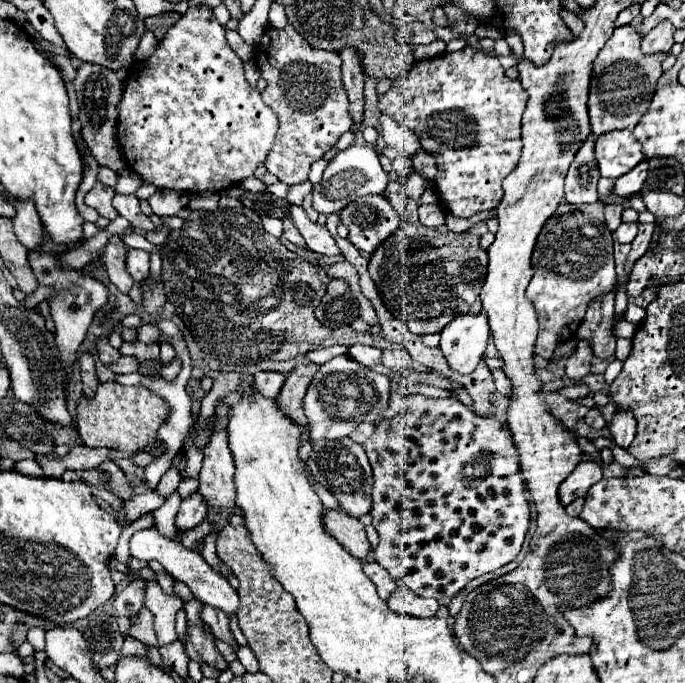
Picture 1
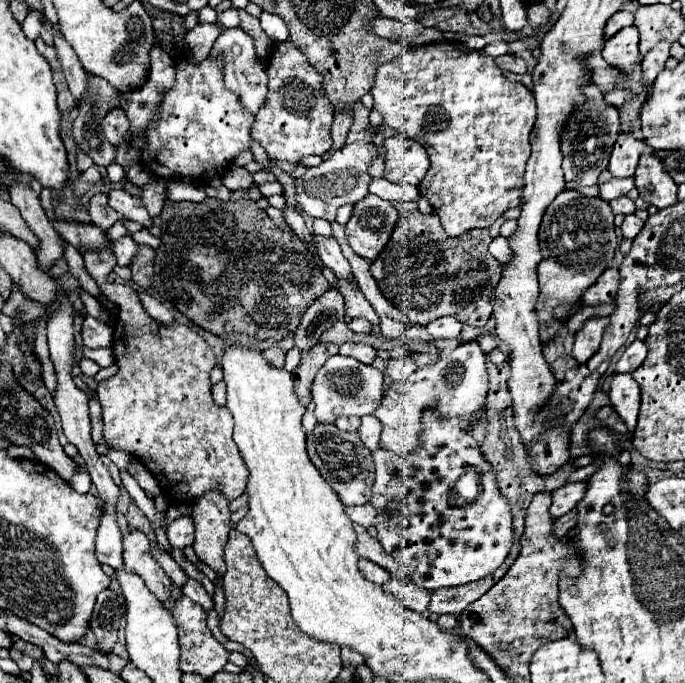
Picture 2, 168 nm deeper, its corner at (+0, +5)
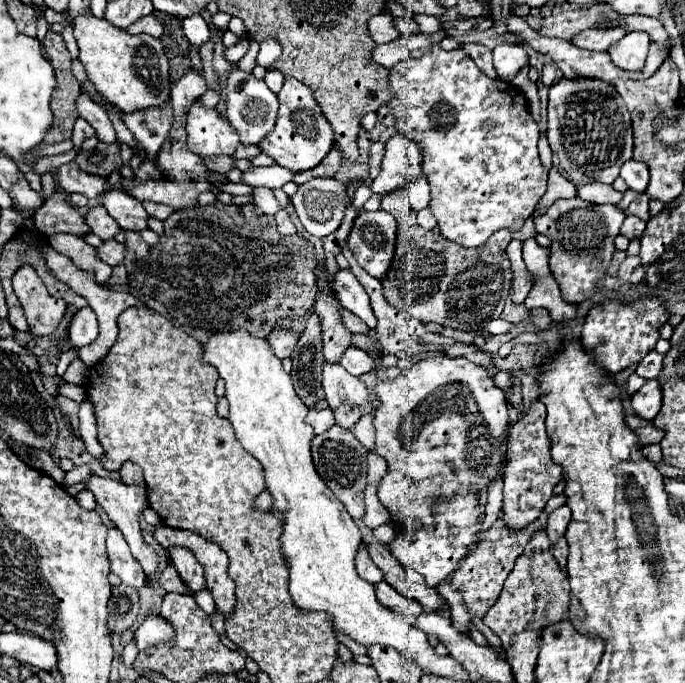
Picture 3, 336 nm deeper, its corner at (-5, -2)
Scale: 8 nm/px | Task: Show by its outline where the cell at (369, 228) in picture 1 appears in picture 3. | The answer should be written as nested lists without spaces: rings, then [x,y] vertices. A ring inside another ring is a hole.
[[[359,211],[347,243],[357,263],[375,279],[383,279],[395,249],[397,221],[387,211]]]

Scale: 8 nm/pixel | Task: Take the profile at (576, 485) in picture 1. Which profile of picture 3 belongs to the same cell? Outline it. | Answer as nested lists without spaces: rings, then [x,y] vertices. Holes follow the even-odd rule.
[[[567,505],[555,509],[551,515],[549,515],[549,523],[547,523],[547,537],[551,541],[551,547],[557,543],[559,537],[565,535],[567,531],[567,525],[571,521],[571,509]]]

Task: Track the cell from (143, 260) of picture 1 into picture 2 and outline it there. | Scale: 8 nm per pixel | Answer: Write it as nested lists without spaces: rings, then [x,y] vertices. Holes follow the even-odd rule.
[[[124,236],[124,238],[116,240],[112,246],[114,246],[112,252],[116,254],[118,266],[130,266],[136,252],[138,252],[138,244],[132,240],[132,236]]]

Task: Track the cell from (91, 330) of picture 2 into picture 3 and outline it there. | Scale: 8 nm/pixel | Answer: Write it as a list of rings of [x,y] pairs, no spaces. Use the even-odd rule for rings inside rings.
[[[83,307],[79,309],[69,323],[69,341],[73,343],[73,347],[85,347],[89,343],[95,341],[95,335],[99,335],[97,329],[97,317],[91,311],[91,307]]]

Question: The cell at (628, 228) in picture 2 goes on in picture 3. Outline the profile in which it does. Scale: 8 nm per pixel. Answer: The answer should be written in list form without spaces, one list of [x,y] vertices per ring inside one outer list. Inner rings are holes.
[[[627,215],[623,225],[621,225],[621,235],[625,235],[627,239],[639,239],[645,231],[645,221],[639,219],[637,215]]]

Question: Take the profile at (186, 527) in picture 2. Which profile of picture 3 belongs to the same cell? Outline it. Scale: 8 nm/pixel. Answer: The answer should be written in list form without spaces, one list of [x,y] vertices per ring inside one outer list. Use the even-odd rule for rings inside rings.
[[[173,547],[169,553],[171,553],[175,569],[179,571],[179,577],[183,579],[183,583],[187,583],[185,593],[195,595],[197,591],[201,591],[205,587],[205,575],[203,575],[203,567],[195,559],[195,555],[191,551],[187,551],[185,547]]]

